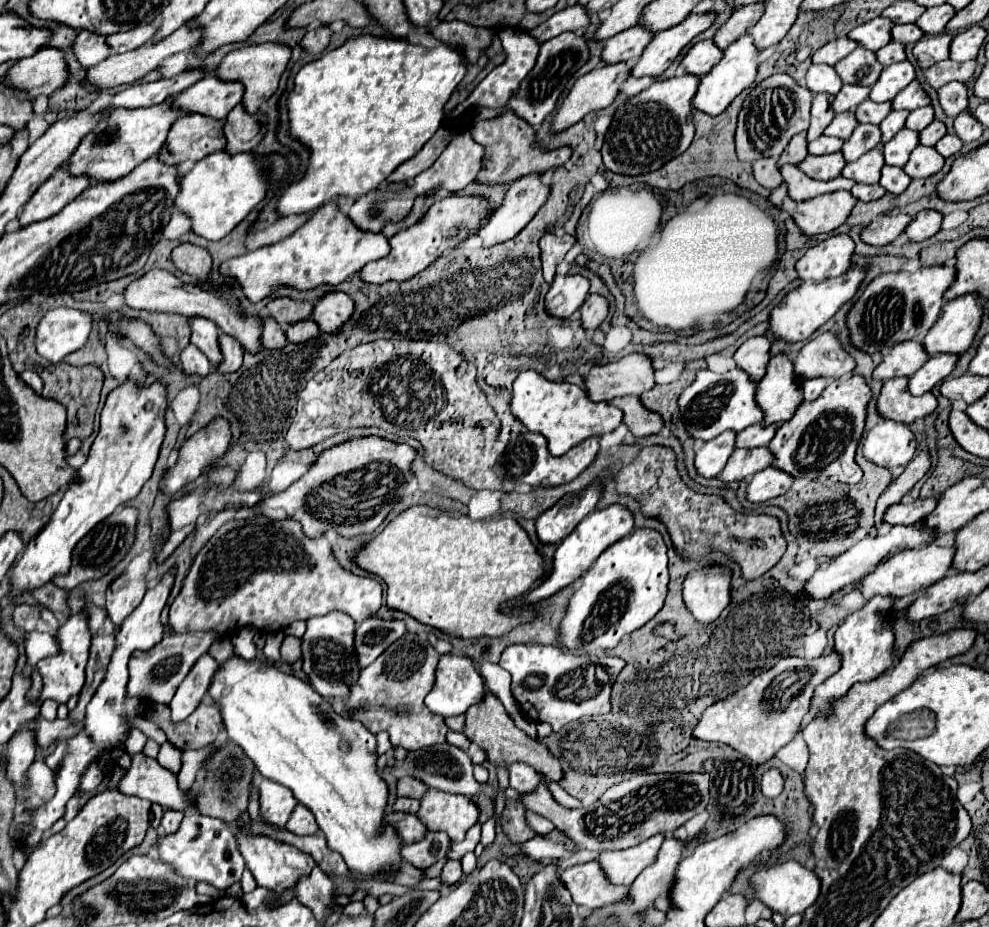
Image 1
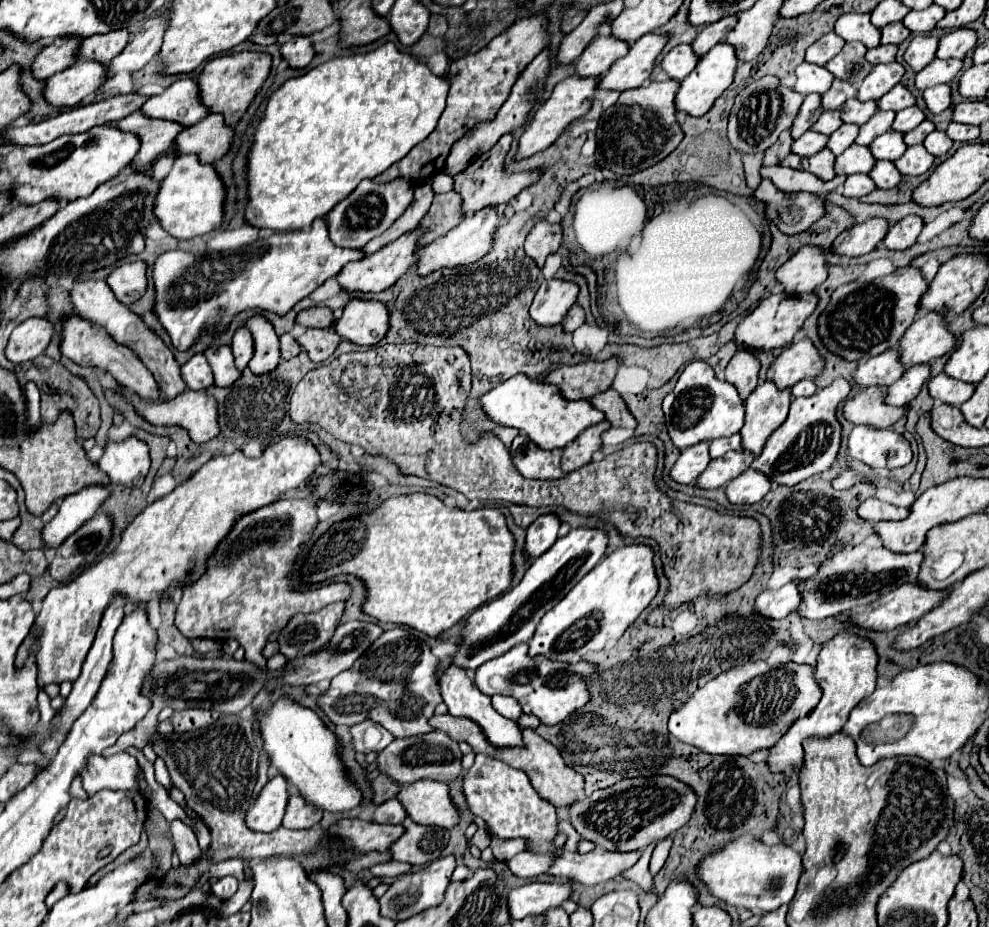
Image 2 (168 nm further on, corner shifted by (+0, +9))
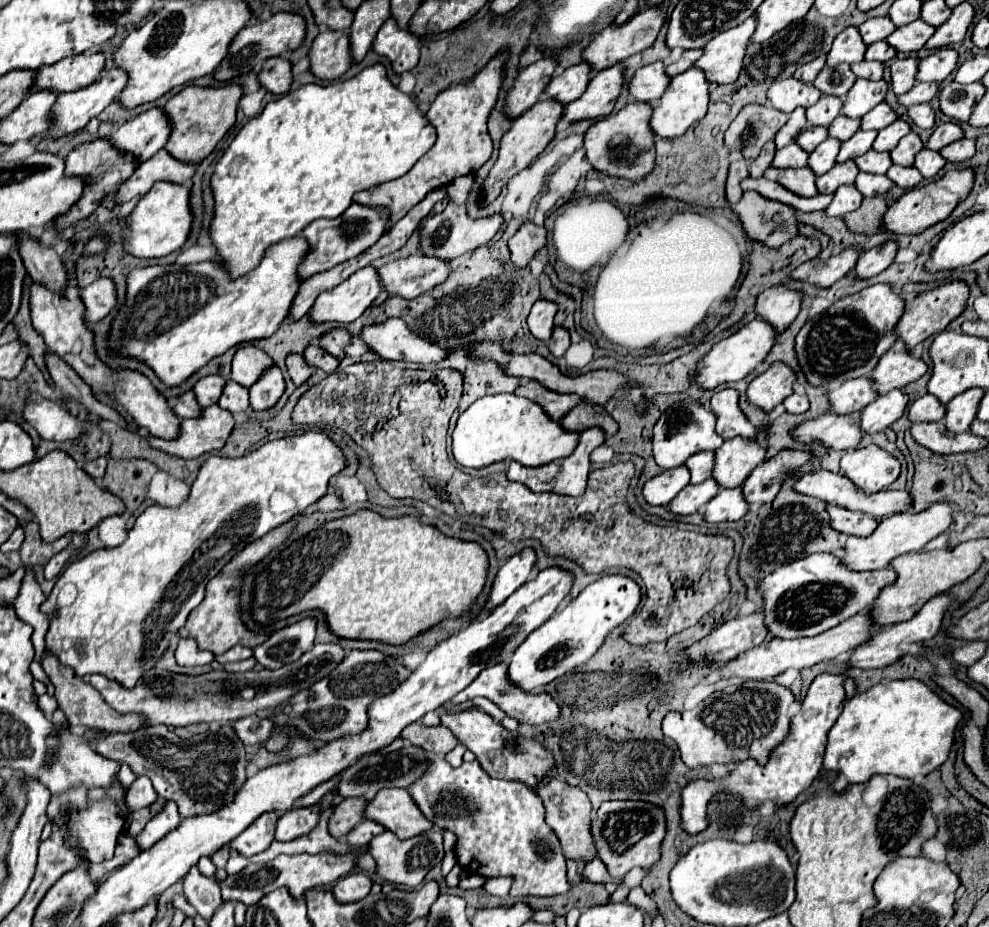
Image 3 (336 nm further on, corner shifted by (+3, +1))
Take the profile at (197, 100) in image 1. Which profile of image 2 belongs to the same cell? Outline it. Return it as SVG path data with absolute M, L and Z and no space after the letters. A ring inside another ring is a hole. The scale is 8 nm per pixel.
M182 77L176 83L172 83L164 93L150 97L144 103L142 111L148 117L170 119L190 127L208 115L208 109L204 109L204 105L200 105L198 99L200 89L196 89L196 79Z

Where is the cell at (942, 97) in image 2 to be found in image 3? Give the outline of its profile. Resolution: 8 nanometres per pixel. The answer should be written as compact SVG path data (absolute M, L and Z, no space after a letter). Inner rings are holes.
M919 103L919 105L909 107L907 115L909 115L911 123L915 123L921 129L931 129L935 123L935 113L933 113L929 103Z

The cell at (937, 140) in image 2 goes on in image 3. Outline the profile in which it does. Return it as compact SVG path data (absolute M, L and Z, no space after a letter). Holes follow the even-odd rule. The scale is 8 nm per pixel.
M921 149L915 157L915 163L913 163L913 167L919 169L919 173L925 179L935 177L943 169L943 165L945 165L945 159L937 151L929 151L929 149Z

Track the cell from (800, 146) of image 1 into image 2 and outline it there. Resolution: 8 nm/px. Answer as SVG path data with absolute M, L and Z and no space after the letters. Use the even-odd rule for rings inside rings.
M790 129L784 131L778 141L766 151L766 157L764 157L764 165L778 165L786 155L792 153L792 135L790 135Z

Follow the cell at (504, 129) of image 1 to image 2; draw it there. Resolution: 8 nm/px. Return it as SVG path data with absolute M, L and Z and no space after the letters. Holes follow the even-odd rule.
M506 133L504 137L500 137L496 141L496 145L488 151L488 153L482 153L478 157L474 157L470 161L470 165L458 173L454 177L454 189L462 195L462 201L464 201L464 211L480 211L482 207L490 207L490 205L504 205L508 203L514 195L518 195L522 189L530 187L540 175L542 175L542 169L532 169L532 171L520 171L520 173L508 173L506 171L506 155L510 151L510 143L512 143L512 135Z

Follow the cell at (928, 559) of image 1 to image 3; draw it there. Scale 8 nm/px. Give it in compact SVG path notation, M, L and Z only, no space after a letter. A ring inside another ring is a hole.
M815 553L801 561L781 565L777 571L765 575L765 579L757 583L757 589L763 597L765 627L773 637L779 639L819 635L867 609L877 593L885 585L891 585L893 579L893 569L849 571L841 565L839 557L829 553Z

